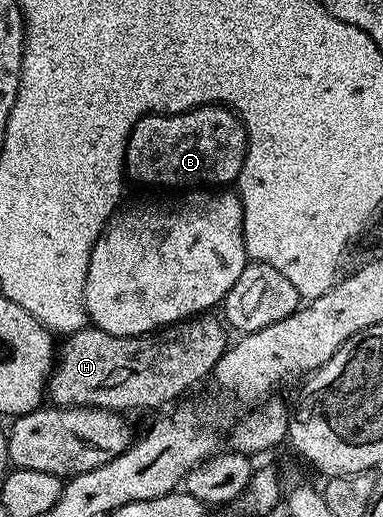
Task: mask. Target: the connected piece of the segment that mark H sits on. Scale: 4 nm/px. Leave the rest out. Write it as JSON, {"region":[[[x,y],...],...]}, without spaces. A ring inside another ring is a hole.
{"region":[[[200,314],[175,324],[168,324],[144,336],[118,336],[105,330],[88,326],[70,333],[57,352],[54,369],[49,377],[49,400],[52,405],[61,408],[104,408],[110,412],[131,414],[136,408],[147,412],[150,408],[159,408],[170,400],[178,401],[194,384],[210,377],[217,362],[226,354],[229,347],[228,329],[222,319],[214,320],[211,314]]]}

